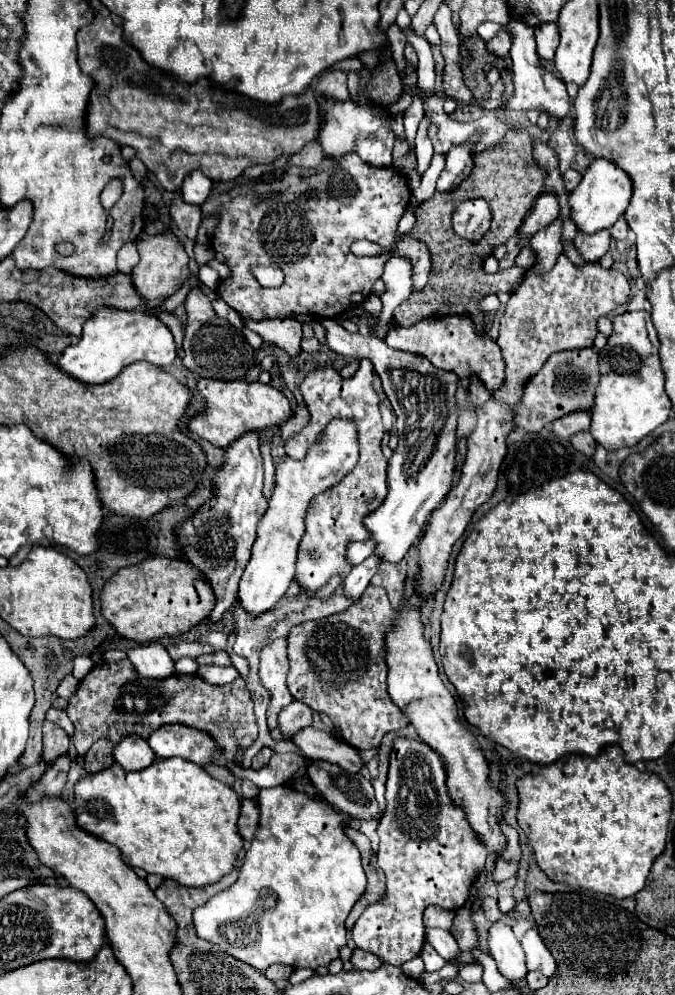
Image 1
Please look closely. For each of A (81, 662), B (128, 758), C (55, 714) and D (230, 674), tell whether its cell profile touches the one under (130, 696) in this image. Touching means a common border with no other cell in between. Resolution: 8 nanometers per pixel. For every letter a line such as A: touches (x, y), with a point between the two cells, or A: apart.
A: touches (88, 672)
B: touches (132, 733)
C: touches (70, 721)
D: touches (213, 683)

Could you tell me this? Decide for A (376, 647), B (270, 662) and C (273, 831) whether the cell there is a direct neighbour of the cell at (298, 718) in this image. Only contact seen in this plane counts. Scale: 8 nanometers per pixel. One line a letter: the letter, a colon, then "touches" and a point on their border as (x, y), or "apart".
A: touches (305, 704)
B: touches (280, 711)
C: apart

